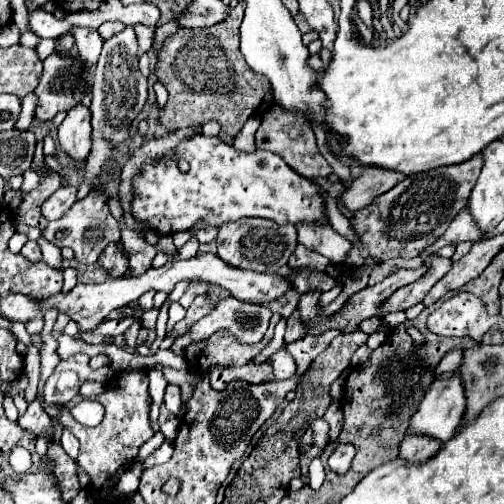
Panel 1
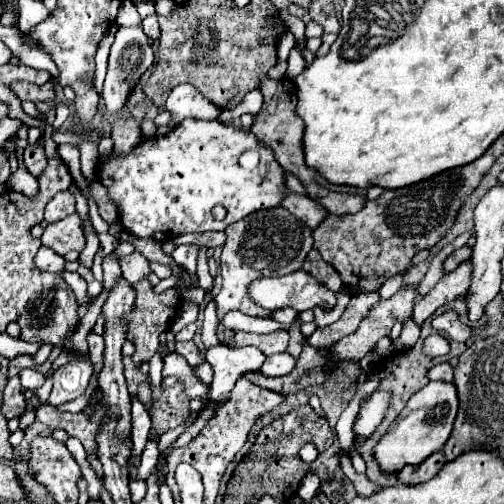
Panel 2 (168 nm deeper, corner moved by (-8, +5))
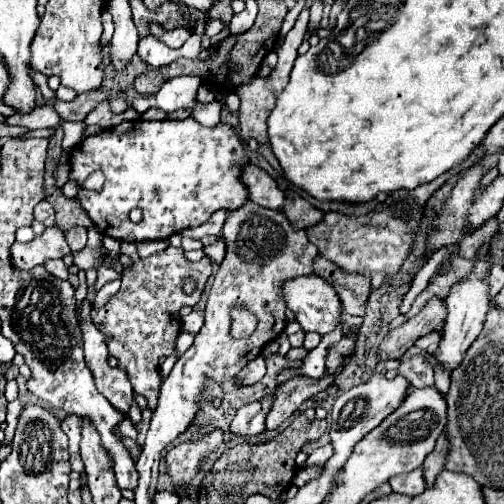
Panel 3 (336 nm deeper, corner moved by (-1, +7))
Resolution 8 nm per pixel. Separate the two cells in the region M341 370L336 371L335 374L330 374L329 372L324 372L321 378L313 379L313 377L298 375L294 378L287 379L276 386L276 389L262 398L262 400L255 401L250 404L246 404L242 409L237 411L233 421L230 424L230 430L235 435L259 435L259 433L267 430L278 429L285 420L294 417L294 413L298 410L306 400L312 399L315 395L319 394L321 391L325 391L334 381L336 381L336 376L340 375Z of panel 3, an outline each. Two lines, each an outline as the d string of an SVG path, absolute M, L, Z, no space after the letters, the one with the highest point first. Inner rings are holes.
M341 370L336 371L335 374L330 374L326 371L321 378L317 379L298 375L276 386L276 397L269 415L266 416L266 430L274 431L285 420L293 418L293 414L298 410L299 406L330 387L340 373Z
M276 391L262 398L262 400L246 404L242 409L237 411L233 421L230 424L230 430L235 435L259 435L266 430L266 416L272 409Z

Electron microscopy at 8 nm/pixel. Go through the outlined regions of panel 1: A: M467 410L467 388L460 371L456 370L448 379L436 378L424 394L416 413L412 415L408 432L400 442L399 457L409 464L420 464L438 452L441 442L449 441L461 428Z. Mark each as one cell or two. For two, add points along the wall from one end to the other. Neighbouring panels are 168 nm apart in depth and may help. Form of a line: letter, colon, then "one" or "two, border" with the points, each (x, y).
A: two, border (407, 434), (425, 433), (440, 442)

